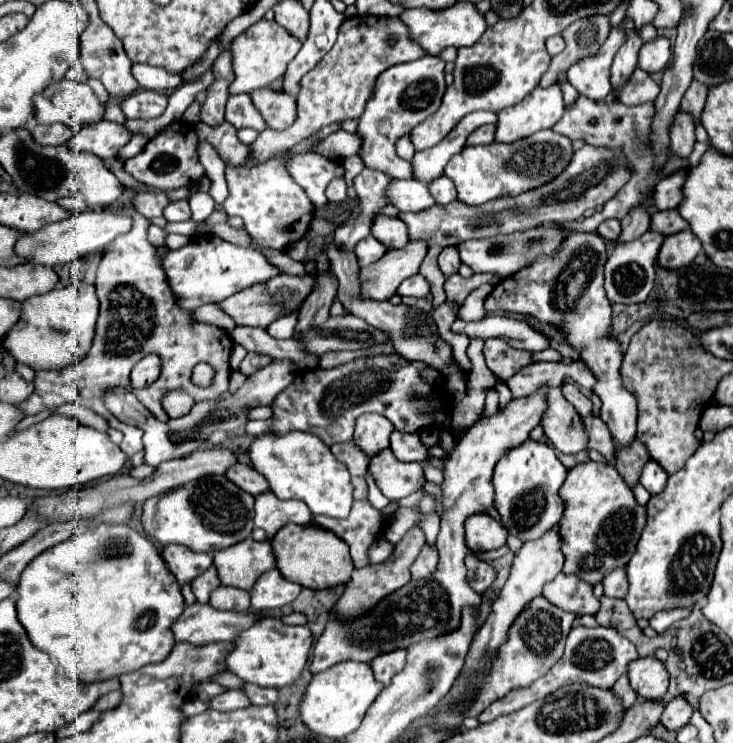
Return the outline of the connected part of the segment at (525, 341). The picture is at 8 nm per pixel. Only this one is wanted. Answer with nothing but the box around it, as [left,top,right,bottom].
[451,316,549,352]

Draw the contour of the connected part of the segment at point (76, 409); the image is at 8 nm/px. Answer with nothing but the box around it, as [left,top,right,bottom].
[53,404,109,432]

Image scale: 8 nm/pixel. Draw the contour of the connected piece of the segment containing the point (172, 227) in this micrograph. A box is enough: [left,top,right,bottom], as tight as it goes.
[163,220,195,236]

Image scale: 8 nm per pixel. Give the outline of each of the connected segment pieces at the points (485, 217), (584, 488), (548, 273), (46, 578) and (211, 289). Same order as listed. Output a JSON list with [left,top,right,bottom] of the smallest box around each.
[[397,146,627,306],[559,462,647,584],[485,232,637,444],[17,524,185,682],[161,234,281,310]]

